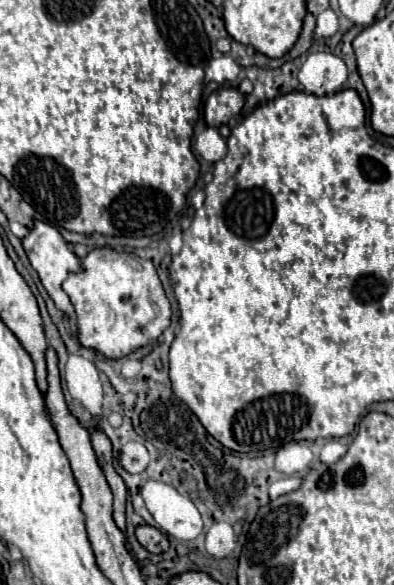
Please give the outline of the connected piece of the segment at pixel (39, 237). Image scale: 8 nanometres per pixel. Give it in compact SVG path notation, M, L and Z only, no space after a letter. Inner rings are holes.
M35 222L33 228L31 228L31 232L29 232L29 236L25 236L21 242L23 242L23 248L25 248L27 256L29 256L31 266L37 270L37 274L39 274L39 278L41 278L45 290L47 290L49 296L53 298L55 306L57 306L59 310L63 310L67 316L75 316L73 304L71 304L69 296L63 292L61 284L63 284L63 280L65 280L71 272L81 272L81 270L83 270L81 260L75 256L73 250L69 250L69 246L67 246L67 242L63 240L63 236L61 236L53 226L45 224L45 222Z

